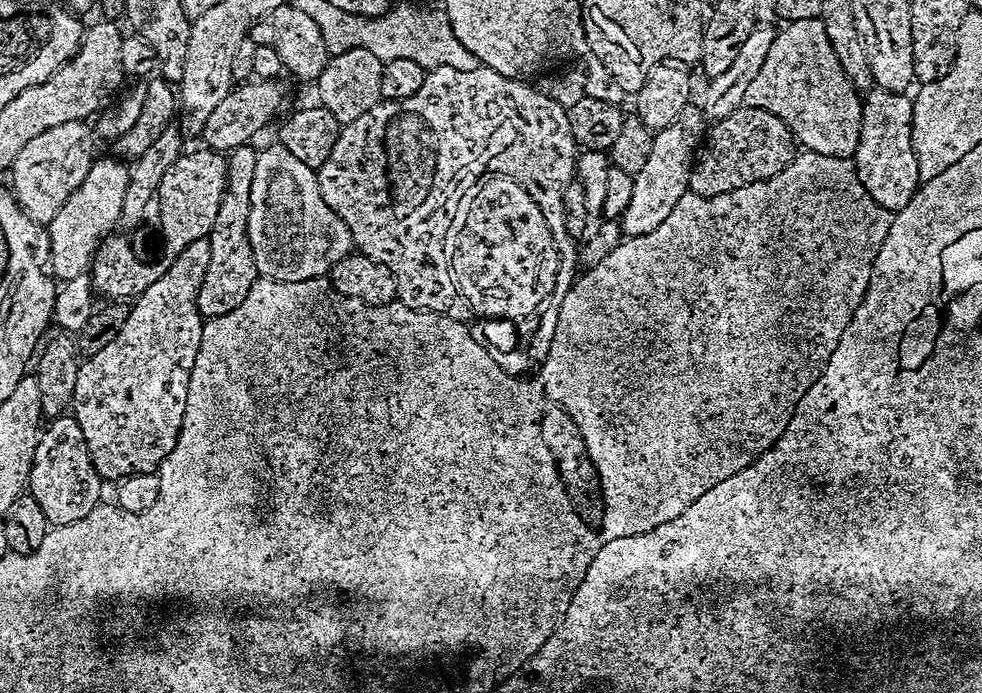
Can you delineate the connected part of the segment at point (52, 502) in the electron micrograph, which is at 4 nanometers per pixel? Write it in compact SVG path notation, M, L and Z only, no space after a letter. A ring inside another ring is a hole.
M75 415L60 416L49 428L47 425L43 429L42 440L32 465L31 499L39 502L53 525L78 522L90 515L95 508L101 507L100 495L104 492L105 484L92 460L86 434ZM44 440L48 444L44 444Z

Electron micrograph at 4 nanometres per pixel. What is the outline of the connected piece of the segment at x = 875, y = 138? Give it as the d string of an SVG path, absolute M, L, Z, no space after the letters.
M885 90L877 91L866 100L868 117L866 127L861 133L858 160L862 165L862 179L868 188L868 193L882 207L895 214L911 202L912 195L920 191L922 183L912 122L916 110L911 96Z

